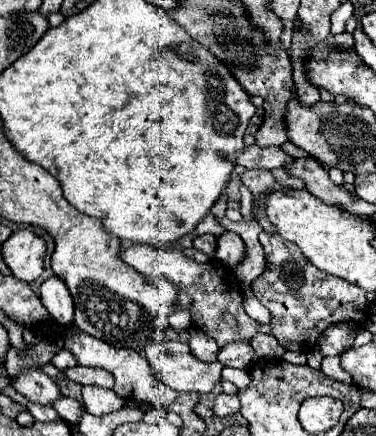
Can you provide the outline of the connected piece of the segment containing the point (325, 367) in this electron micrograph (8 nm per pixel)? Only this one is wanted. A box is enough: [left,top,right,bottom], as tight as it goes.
[320,356,352,384]

